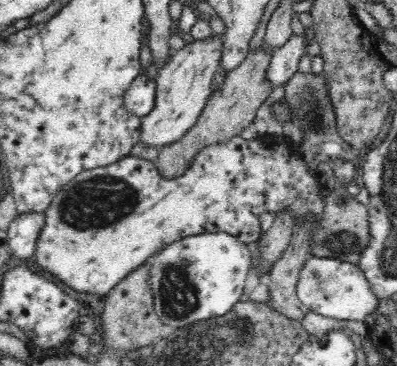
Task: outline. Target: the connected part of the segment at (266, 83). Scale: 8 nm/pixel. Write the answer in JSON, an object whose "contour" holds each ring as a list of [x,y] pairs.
{"contour":[[[267,43],[259,45],[257,49],[248,51],[245,59],[238,63],[237,67],[226,71],[223,83],[219,91],[213,90],[207,98],[207,103],[201,115],[198,116],[197,123],[193,124],[179,138],[171,143],[157,147],[158,157],[157,167],[160,174],[167,177],[178,177],[186,170],[190,159],[203,147],[234,135],[240,135],[240,131],[255,119],[256,112],[265,103],[265,100],[275,89],[269,80],[268,72],[274,49]]]}

